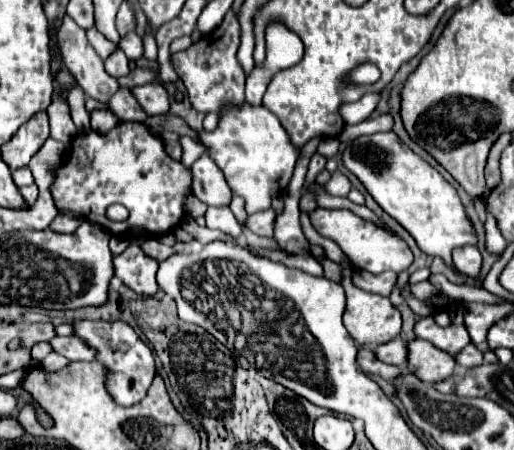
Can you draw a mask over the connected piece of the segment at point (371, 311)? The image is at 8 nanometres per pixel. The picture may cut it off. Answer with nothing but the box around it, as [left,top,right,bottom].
[343,269,401,347]

